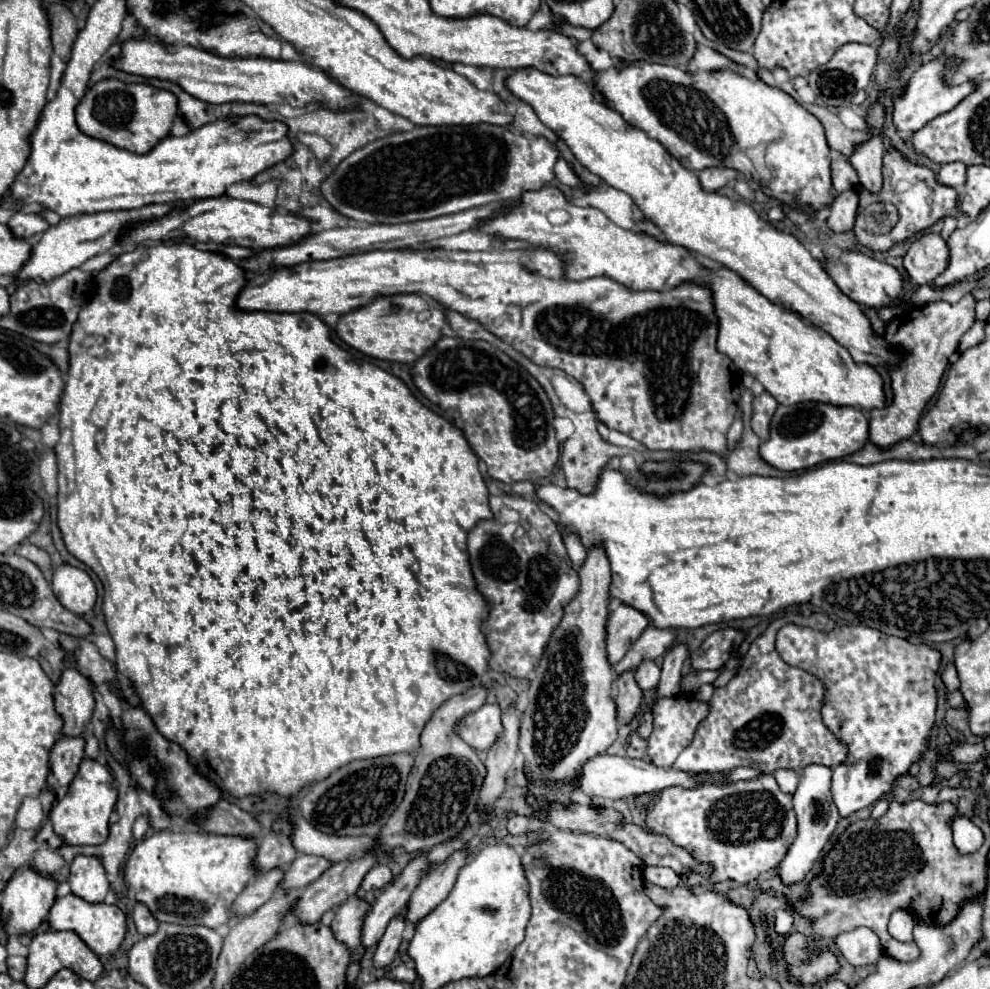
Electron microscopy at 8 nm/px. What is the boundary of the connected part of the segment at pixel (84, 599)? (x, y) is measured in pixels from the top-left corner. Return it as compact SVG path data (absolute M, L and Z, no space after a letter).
M59 565L53 571L51 587L53 587L53 593L59 599L59 603L77 615L89 613L95 605L95 599L97 599L95 583L79 567Z

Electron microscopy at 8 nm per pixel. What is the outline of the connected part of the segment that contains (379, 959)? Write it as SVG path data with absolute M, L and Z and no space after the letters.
M395 915L389 925L387 925L387 931L385 935L381 937L379 945L377 945L377 951L375 951L375 957L373 957L373 963L375 967L387 967L395 955L397 955L397 949L401 945L401 937L403 937L403 929L407 925L407 919L405 915Z

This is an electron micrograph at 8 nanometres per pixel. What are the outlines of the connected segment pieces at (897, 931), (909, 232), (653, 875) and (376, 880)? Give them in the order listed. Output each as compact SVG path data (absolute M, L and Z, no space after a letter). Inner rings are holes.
M895 911L891 915L891 921L889 921L889 933L897 941L911 943L913 941L913 925L915 925L915 919L913 919L911 913L907 913L907 911Z
M889 147L889 151L883 157L883 191L877 195L867 193L863 187L859 189L859 213L857 213L857 221L855 221L855 237L857 243L873 249L873 251L887 251L891 249L895 243L901 243L909 237L913 237L919 231L929 229L931 225L935 225L939 219L947 219L947 217L967 217L967 213L963 213L959 209L959 201L957 201L957 191L951 187L943 187L937 183L935 173L927 167L919 167L919 165L911 165L907 163L899 151L895 151L893 147ZM875 201L885 201L885 203L893 203L897 207L899 213L899 223L885 235L875 235L871 231L867 231L863 227L863 211L867 205L875 203Z
M645 867L645 881L663 889L673 889L681 883L681 875L667 867Z
M375 865L363 879L361 883L361 889L363 891L377 891L377 889L383 889L385 885L389 885L389 881L393 879L393 873L387 865Z

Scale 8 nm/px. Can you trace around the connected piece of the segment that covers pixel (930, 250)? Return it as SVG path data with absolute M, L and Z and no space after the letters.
M929 233L911 243L907 255L903 257L903 267L909 271L913 285L927 285L941 271L945 271L947 261L949 249L945 239L941 239L937 233Z

